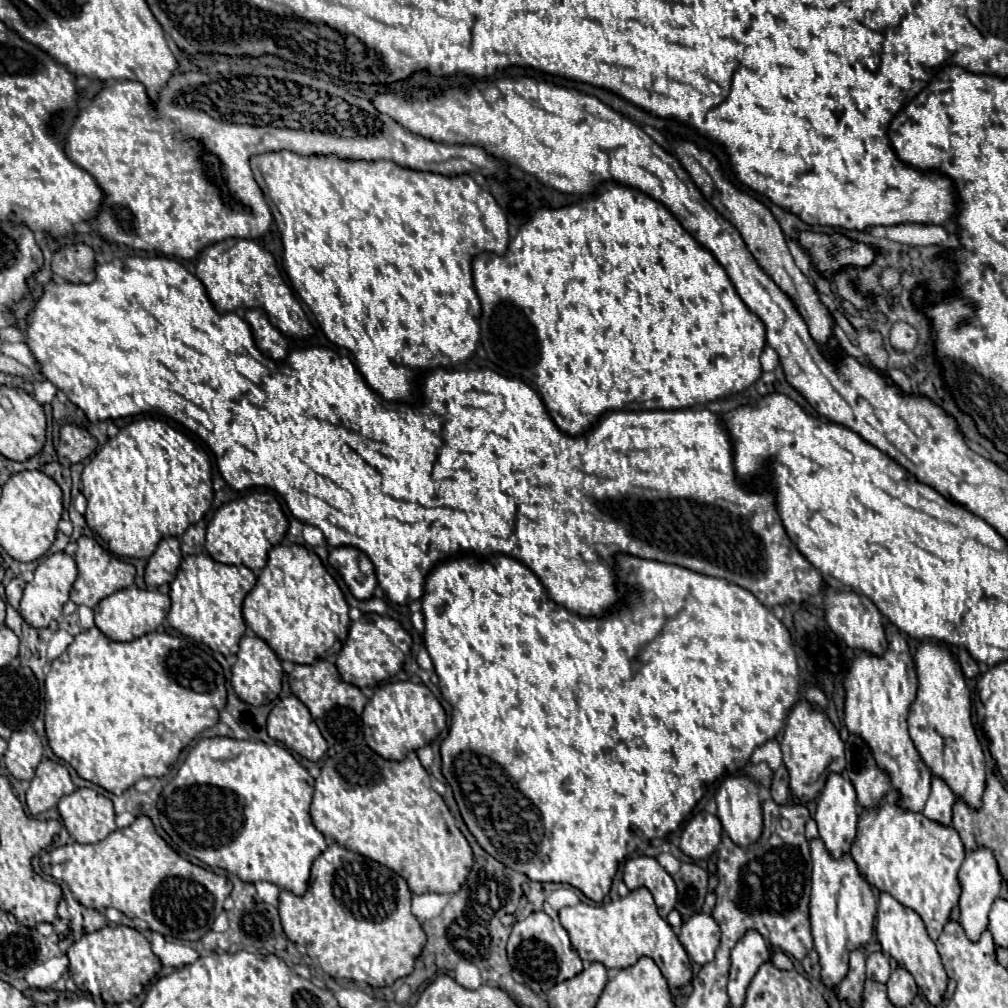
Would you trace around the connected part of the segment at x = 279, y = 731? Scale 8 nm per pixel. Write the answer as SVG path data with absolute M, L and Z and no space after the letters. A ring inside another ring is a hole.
M286 696L272 708L268 736L308 760L320 760L328 750L314 718L296 696Z

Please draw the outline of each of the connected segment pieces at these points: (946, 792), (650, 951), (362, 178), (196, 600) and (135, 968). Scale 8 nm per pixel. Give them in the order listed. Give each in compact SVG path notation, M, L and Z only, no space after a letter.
M932 776L930 798L928 798L922 814L930 820L940 822L940 824L950 824L952 822L952 802L954 800L956 800L956 796L950 790L950 786L942 778Z
M646 888L630 890L628 896L612 900L608 904L590 906L578 902L576 906L562 908L560 924L570 936L572 946L578 950L582 960L602 962L606 968L626 968L632 966L640 956L650 956L670 986L684 986L692 980L692 966L686 950L678 942L672 926L660 918L652 894Z
M278 150L278 152L266 152L266 154L252 156L250 166L272 210L278 230L282 234L284 268L288 272L288 278L294 290L308 304L322 332L336 346L344 346L354 354L360 374L364 374L364 380L382 398L388 398L388 400L408 398L408 394L412 394L412 374L416 374L416 370L432 370L436 366L454 368L456 364L464 362L472 352L476 352L478 338L480 338L480 326L478 326L480 300L472 284L470 264L478 252L504 254L504 250L508 248L508 222L506 222L502 208L496 204L490 192L482 190L468 174L444 176L444 174L434 174L434 172L420 172L420 170L398 166L396 162L390 162L390 160L376 160L376 162L348 160L348 158L342 160L338 156L318 156L318 154L302 156L290 150Z
M208 554L184 556L174 582L170 584L172 608L168 612L168 622L180 634L204 642L212 650L224 656L236 654L238 642L246 630L242 618L242 602L246 594L254 588L256 576L246 566L228 566L212 560Z
M106 926L98 932L84 934L76 944L68 950L70 958L70 978L82 990L93 995L93 988L100 988L104 1002L120 1004L130 1000L130 996L138 996L144 986L160 972L162 964L152 954L150 942L134 928L128 926Z

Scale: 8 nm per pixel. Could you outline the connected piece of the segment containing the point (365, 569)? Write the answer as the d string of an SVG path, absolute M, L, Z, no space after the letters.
M340 546L330 550L328 562L332 568L340 572L346 586L350 588L352 596L358 600L368 600L376 588L376 574L372 562L366 558L364 552L352 546Z

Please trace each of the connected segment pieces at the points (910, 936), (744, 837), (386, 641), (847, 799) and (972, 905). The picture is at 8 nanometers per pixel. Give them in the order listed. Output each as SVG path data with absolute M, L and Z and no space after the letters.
M880 892L878 914L876 914L876 936L878 936L878 942L882 944L882 952L890 954L896 962L900 962L916 978L916 984L918 984L920 992L924 994L924 998L930 1004L940 1004L944 1000L948 976L944 974L940 956L936 952L936 944L930 940L920 914L916 914L912 908L902 906L888 892Z
M728 776L716 790L718 818L738 846L750 846L762 834L758 784L748 776Z
M362 614L360 620L350 624L348 638L336 656L336 666L344 682L354 684L358 688L376 688L378 684L390 680L394 674L400 672L404 658L410 652L410 646L410 634L396 620L380 614Z
M830 772L826 778L826 784L818 796L818 804L816 804L816 814L814 820L818 824L818 832L826 844L826 848L830 850L830 854L834 858L840 858L842 854L850 852L852 846L852 838L856 836L856 822L858 822L858 802L856 802L856 790L852 786L852 782L848 778L844 778L842 774Z
M980 846L972 852L966 852L966 860L958 872L960 884L962 884L962 894L960 894L960 922L962 928L966 930L970 940L980 938L980 934L988 928L988 912L992 902L998 898L1000 890L1002 890L1002 876L996 864L996 858L992 854L990 848Z

